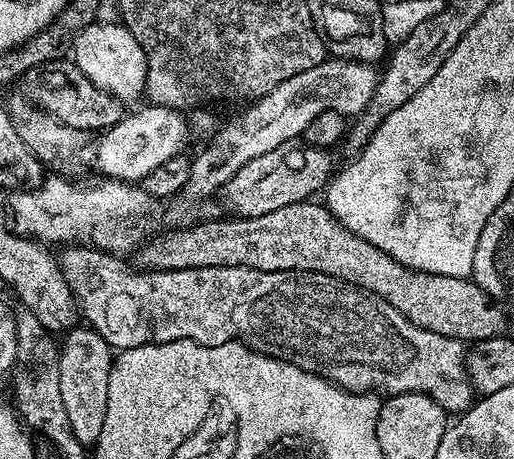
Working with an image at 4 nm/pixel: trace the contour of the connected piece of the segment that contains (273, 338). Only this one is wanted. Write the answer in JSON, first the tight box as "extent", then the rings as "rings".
{"extent":[59,249,475,415],"rings":[[[62,249],[65,250],[59,253],[60,267],[80,316],[89,320],[88,328],[94,329],[114,351],[168,341],[194,341],[200,345],[240,341],[257,353],[291,363],[348,393],[427,393],[449,415],[466,413],[473,406],[475,394],[465,370],[466,342],[415,327],[415,323],[395,311],[382,297],[346,281],[322,273],[259,271],[247,267],[199,267],[183,271],[129,269],[123,262],[126,260],[101,249]]]}

